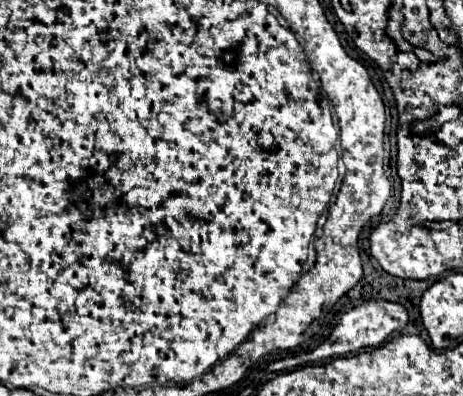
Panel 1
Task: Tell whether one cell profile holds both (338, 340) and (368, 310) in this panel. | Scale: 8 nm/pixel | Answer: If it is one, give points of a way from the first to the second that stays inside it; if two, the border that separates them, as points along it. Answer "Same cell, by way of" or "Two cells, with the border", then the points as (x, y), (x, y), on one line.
Same cell, by way of (349, 321)

